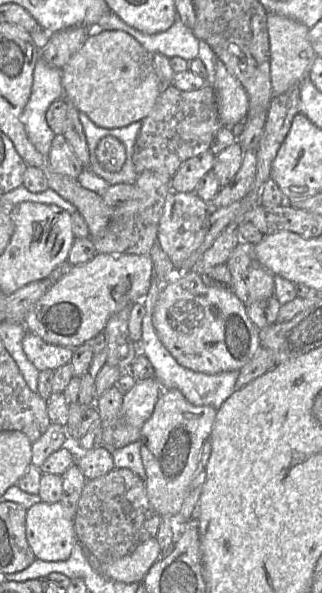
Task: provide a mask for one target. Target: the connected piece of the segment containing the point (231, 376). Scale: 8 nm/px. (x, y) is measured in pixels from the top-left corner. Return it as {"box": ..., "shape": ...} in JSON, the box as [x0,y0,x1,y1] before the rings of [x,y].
{"box":[138,270,240,409],"shape":[[[153,270],[150,290],[142,300],[146,313],[142,321],[142,338],[138,345],[139,351],[150,360],[155,371],[154,378],[159,382],[163,390],[178,389],[186,400],[193,405],[211,406],[218,409],[236,391],[235,384],[240,371],[233,370],[217,374],[205,374],[187,369],[175,360],[159,339],[153,324],[155,305],[162,287],[163,284],[157,280]]]}

